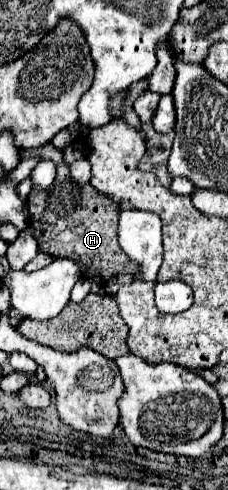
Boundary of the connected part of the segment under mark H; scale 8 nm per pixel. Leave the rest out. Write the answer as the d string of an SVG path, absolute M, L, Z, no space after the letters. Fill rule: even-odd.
M51 142L43 146L43 156L51 158L39 158L39 160L53 160L57 166L57 178L51 188L33 188L31 194L27 196L27 210L29 210L29 226L33 230L35 240L39 242L39 250L53 256L53 258L69 258L85 270L85 278L97 282L97 284L107 284L115 274L133 274L135 264L129 262L125 252L117 246L117 218L119 218L119 206L111 202L105 194L97 192L91 184L77 184L69 176L69 166L63 160L63 150L55 148Z

